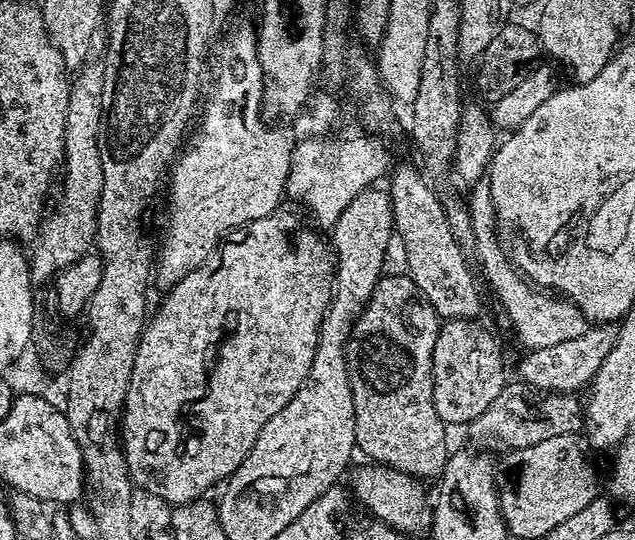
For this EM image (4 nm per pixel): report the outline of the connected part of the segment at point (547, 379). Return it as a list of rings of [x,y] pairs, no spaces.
[[[595,324],[591,326],[587,333],[578,335],[567,342],[560,342],[555,346],[547,346],[545,349],[533,349],[526,353],[527,357],[519,364],[518,379],[532,389],[540,388],[540,393],[549,392],[569,392],[578,391],[577,388],[586,389],[605,354],[613,350],[615,345],[615,334],[617,328],[615,324]]]

